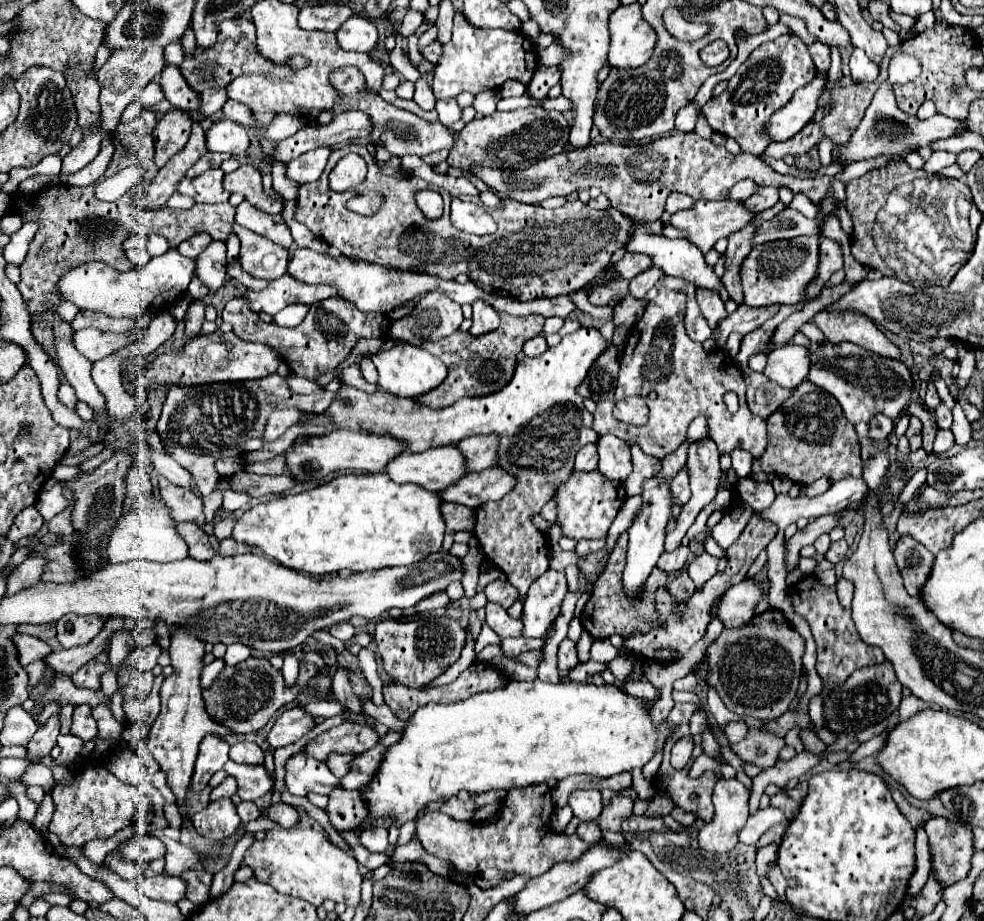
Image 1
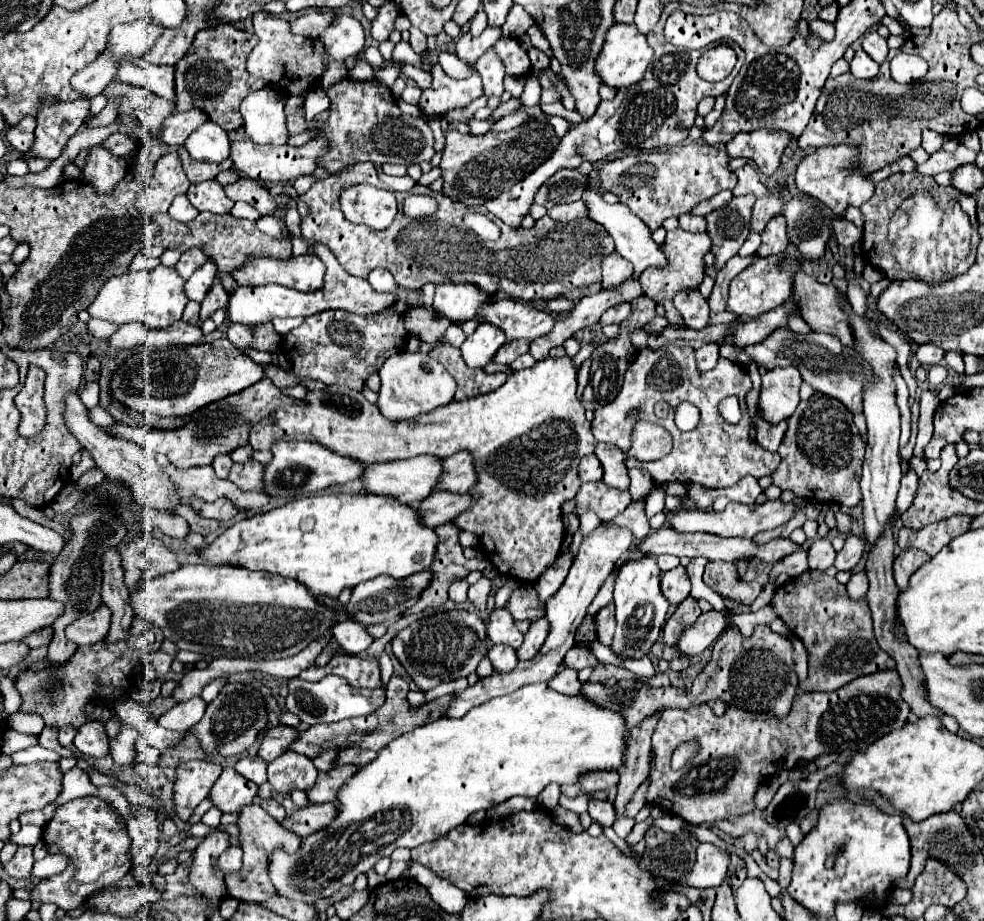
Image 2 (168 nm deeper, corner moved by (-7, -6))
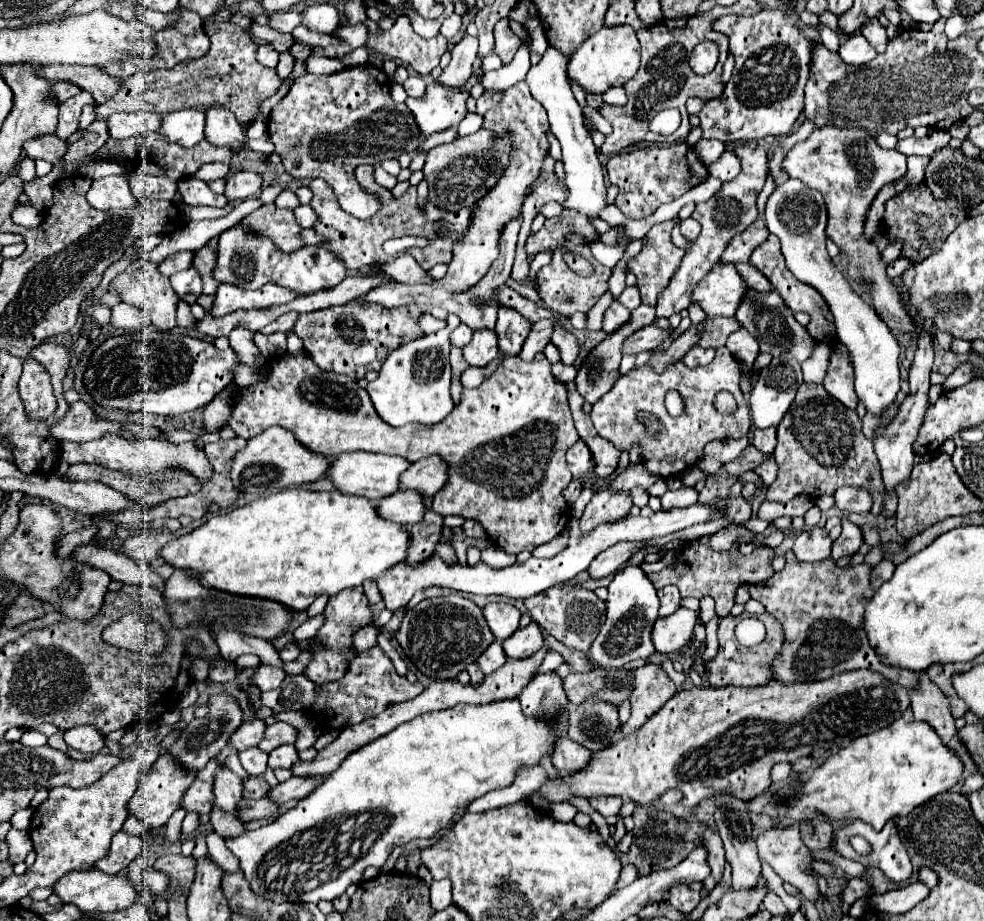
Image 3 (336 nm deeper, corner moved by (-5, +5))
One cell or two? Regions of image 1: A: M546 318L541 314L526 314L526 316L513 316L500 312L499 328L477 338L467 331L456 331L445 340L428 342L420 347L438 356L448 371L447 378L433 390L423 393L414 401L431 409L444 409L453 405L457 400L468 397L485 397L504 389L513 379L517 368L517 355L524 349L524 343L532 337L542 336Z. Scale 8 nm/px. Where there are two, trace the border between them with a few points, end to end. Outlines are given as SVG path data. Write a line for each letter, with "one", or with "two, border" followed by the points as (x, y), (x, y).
A: one

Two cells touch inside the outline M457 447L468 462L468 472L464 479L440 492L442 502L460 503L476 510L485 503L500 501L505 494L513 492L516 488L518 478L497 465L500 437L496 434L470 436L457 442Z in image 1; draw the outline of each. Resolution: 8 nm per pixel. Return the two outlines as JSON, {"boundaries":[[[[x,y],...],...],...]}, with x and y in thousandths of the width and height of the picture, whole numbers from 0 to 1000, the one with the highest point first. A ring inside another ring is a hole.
{"boundaries":[[[[504,471],[478,473],[464,480],[464,485],[476,502],[476,512],[488,512],[505,505],[508,474]]],[[[507,505],[488,512],[475,512],[472,520],[447,534],[449,545],[461,545],[484,554],[485,550],[508,544],[524,530],[526,519]]]]}

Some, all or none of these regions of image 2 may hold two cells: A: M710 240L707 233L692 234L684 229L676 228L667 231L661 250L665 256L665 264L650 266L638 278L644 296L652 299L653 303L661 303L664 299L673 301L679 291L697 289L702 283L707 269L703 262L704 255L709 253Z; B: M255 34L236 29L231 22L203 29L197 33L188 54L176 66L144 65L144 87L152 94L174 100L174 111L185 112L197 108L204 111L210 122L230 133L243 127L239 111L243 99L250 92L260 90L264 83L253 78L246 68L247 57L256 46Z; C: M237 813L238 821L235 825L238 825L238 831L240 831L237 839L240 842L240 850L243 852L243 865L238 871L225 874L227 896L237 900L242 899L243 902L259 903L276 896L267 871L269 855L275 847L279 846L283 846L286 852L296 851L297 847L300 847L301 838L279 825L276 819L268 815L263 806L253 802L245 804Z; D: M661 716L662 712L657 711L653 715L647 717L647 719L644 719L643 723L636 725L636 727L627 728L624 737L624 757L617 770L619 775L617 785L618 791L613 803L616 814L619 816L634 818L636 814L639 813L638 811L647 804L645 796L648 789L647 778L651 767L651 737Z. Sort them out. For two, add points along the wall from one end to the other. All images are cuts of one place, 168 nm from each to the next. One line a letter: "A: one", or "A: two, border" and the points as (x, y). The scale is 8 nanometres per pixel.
A: one
B: two, border (175, 66), (173, 72), (174, 99)
C: one
D: two, border (646, 782), (642, 783), (632, 793), (623, 809), (623, 815)

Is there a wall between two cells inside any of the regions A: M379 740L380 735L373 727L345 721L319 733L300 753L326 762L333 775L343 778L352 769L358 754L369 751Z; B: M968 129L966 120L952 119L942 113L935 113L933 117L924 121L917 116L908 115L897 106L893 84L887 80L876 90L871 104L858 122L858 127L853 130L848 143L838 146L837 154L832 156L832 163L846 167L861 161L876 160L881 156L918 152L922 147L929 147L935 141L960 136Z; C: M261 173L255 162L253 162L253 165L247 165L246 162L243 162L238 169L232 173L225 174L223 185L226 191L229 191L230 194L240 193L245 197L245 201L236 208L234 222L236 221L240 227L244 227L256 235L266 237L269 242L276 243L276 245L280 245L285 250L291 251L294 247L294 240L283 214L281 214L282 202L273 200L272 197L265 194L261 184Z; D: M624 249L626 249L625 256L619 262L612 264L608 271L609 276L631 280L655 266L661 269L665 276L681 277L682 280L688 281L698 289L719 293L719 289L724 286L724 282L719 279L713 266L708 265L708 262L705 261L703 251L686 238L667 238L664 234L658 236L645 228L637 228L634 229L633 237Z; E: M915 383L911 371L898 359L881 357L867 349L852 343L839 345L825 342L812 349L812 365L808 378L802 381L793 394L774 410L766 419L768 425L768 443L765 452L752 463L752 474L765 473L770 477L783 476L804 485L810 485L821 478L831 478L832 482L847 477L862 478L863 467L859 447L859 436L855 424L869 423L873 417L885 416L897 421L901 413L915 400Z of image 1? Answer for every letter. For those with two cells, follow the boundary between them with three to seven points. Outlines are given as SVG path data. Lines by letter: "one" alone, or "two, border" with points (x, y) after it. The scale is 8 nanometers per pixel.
A: two, border (357, 754), (352, 752), (332, 753), (326, 762)
B: one
C: two, border (245, 200), (255, 204), (265, 212), (280, 213)
D: two, border (626, 251), (646, 254), (651, 259), (653, 265)
E: two, border (808, 377), (815, 384), (826, 390), (838, 402), (844, 416), (854, 424)

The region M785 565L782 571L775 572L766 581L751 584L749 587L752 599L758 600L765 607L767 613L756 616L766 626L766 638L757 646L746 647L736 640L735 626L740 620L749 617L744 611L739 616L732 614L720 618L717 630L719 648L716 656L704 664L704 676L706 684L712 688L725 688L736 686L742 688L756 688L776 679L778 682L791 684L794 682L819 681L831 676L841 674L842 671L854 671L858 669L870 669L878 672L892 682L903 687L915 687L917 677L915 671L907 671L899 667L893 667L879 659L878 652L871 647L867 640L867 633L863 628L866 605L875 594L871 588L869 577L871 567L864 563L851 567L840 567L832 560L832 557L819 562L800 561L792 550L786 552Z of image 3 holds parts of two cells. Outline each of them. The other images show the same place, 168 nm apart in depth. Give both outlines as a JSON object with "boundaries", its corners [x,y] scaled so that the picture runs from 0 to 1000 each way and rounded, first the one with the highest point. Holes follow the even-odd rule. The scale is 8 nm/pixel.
{"boundaries":[[[[801,597],[797,605],[795,620],[761,637],[764,650],[773,654],[779,666],[795,679],[797,699],[784,722],[791,740],[832,739],[855,732],[856,729],[884,726],[918,746],[928,747],[932,744],[930,729],[897,720],[881,695],[877,682],[878,666],[889,645],[883,631],[883,613],[874,611],[855,617],[846,605],[832,610],[818,610],[811,608],[805,597]]],[[[756,663],[751,669],[744,669],[744,667],[732,671],[729,684],[729,694],[731,704],[728,712],[715,721],[715,734],[717,743],[724,747],[737,747],[738,745],[748,745],[754,747],[768,747],[787,739],[787,732],[784,722],[791,713],[792,707],[795,706],[798,689],[795,679],[791,673],[787,672],[782,666],[772,667],[768,669],[778,680],[778,693],[774,695],[769,701],[758,702],[748,695],[746,687],[747,680],[752,673],[761,670],[760,664]]]]}

